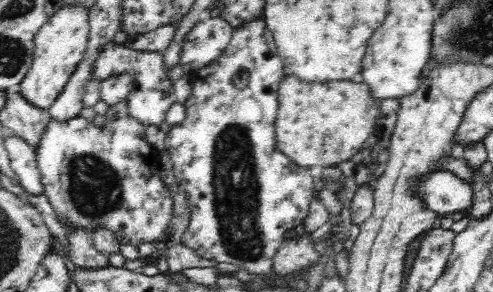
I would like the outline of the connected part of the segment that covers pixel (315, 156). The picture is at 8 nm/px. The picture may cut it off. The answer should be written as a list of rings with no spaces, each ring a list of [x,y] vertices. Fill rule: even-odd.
[[[285,75],[277,88],[278,112],[276,114],[275,133],[276,147],[287,155],[296,165],[312,170],[338,165],[357,154],[363,144],[373,133],[376,120],[381,116],[381,103],[371,102],[371,94],[367,94],[367,86],[355,84],[349,80],[343,82],[306,82],[295,76]]]

